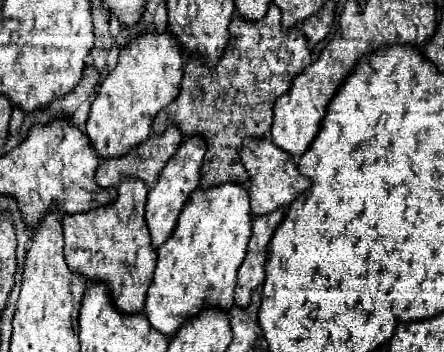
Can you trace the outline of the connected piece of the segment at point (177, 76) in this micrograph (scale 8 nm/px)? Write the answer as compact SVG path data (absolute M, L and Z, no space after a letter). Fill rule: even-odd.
M168 30L164 34L146 32L120 52L118 66L98 88L86 122L86 136L100 158L124 156L150 136L150 126L156 114L180 92L182 62L184 56L178 40Z

